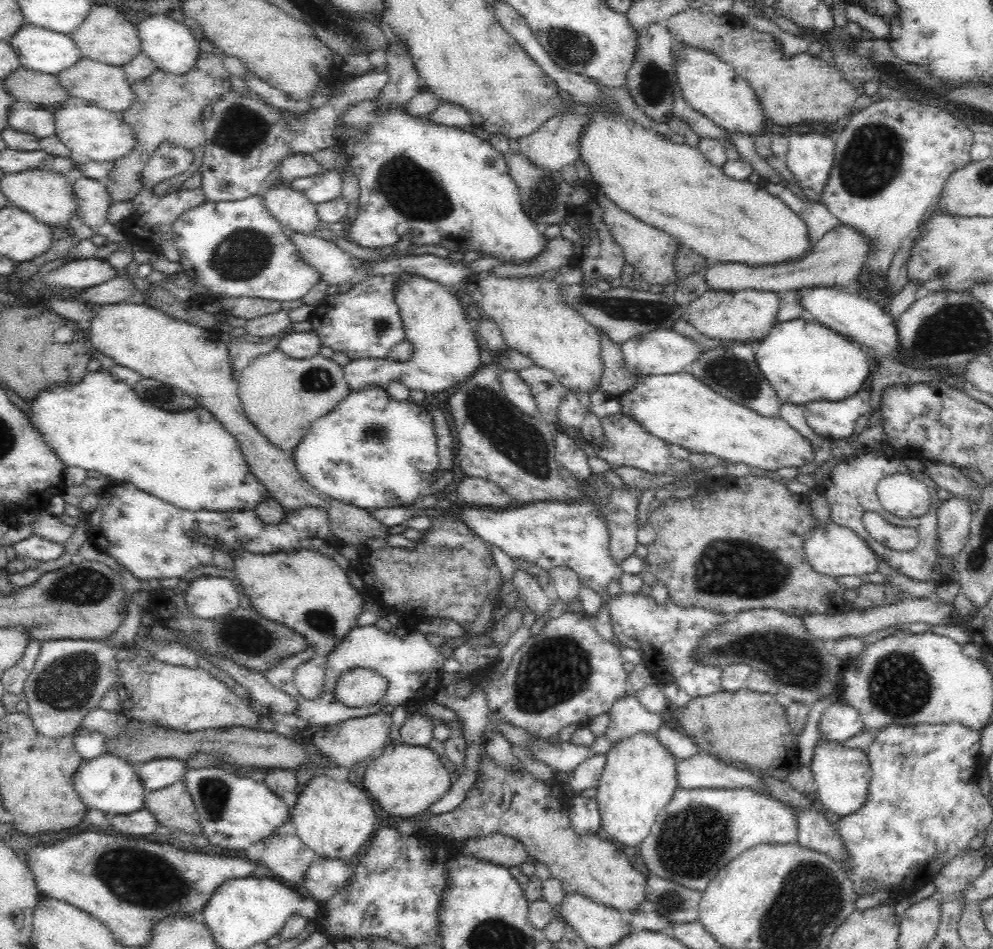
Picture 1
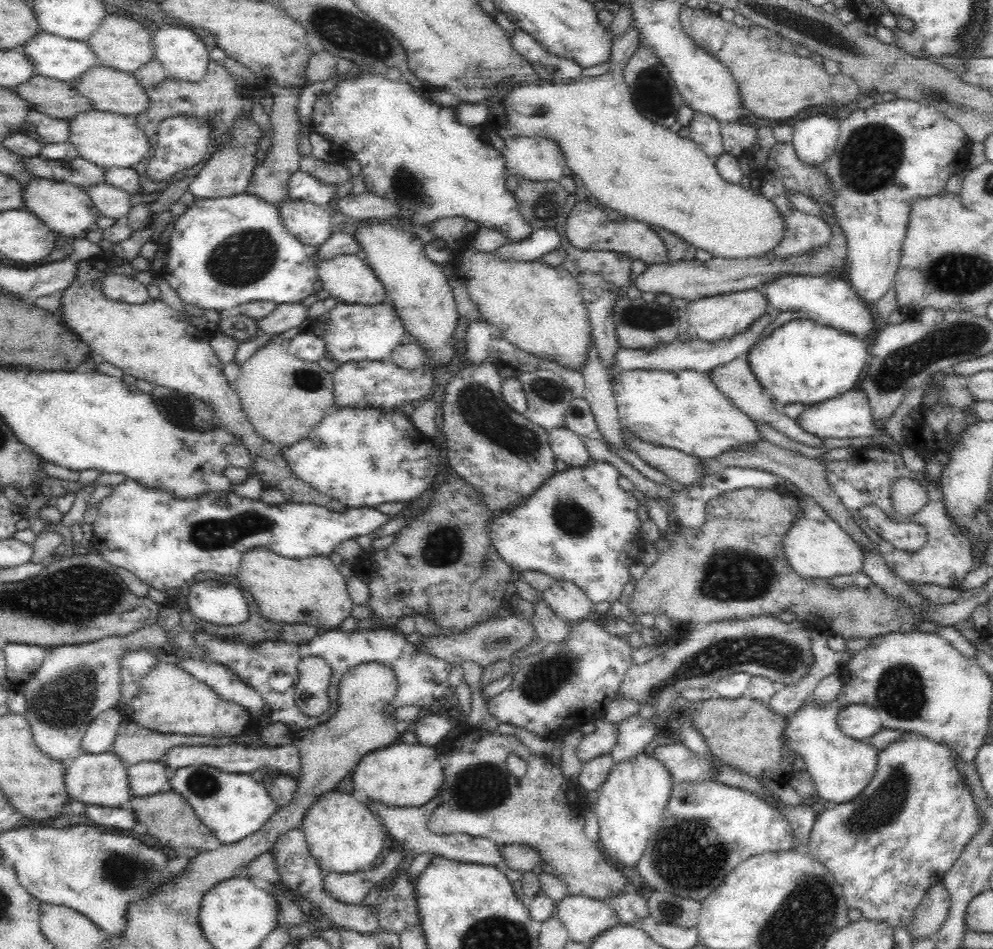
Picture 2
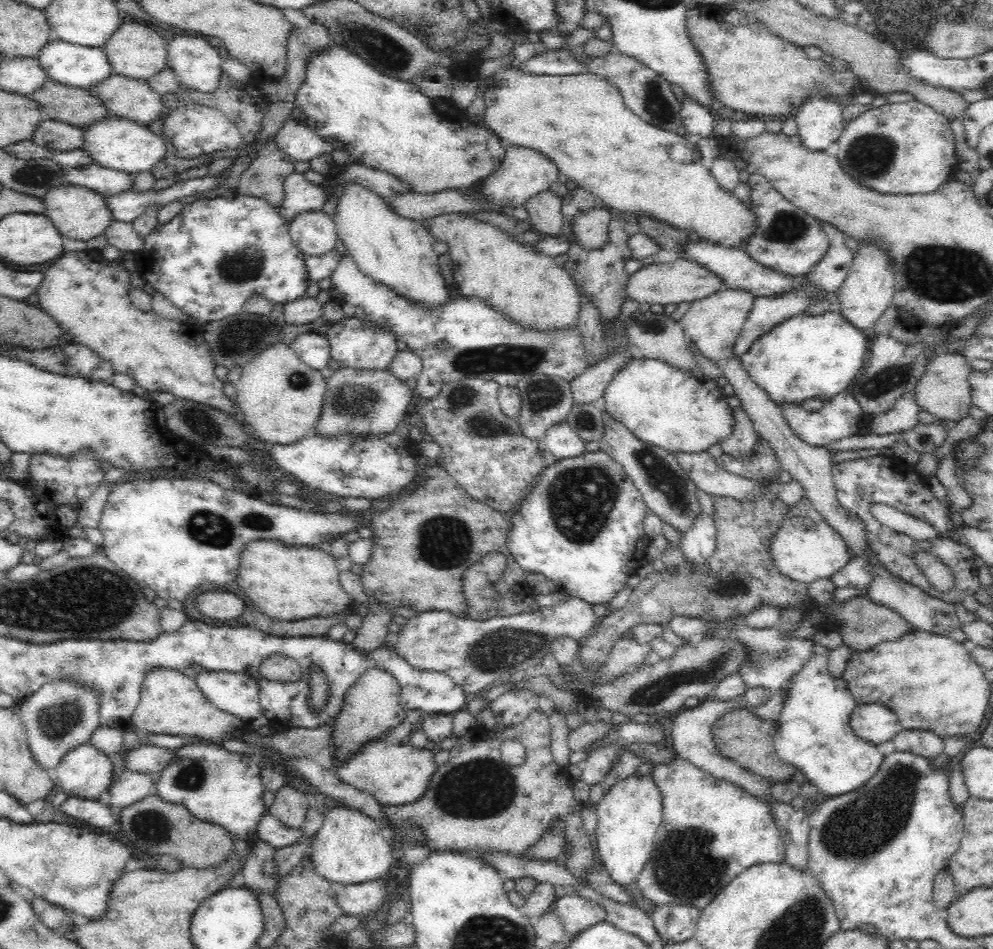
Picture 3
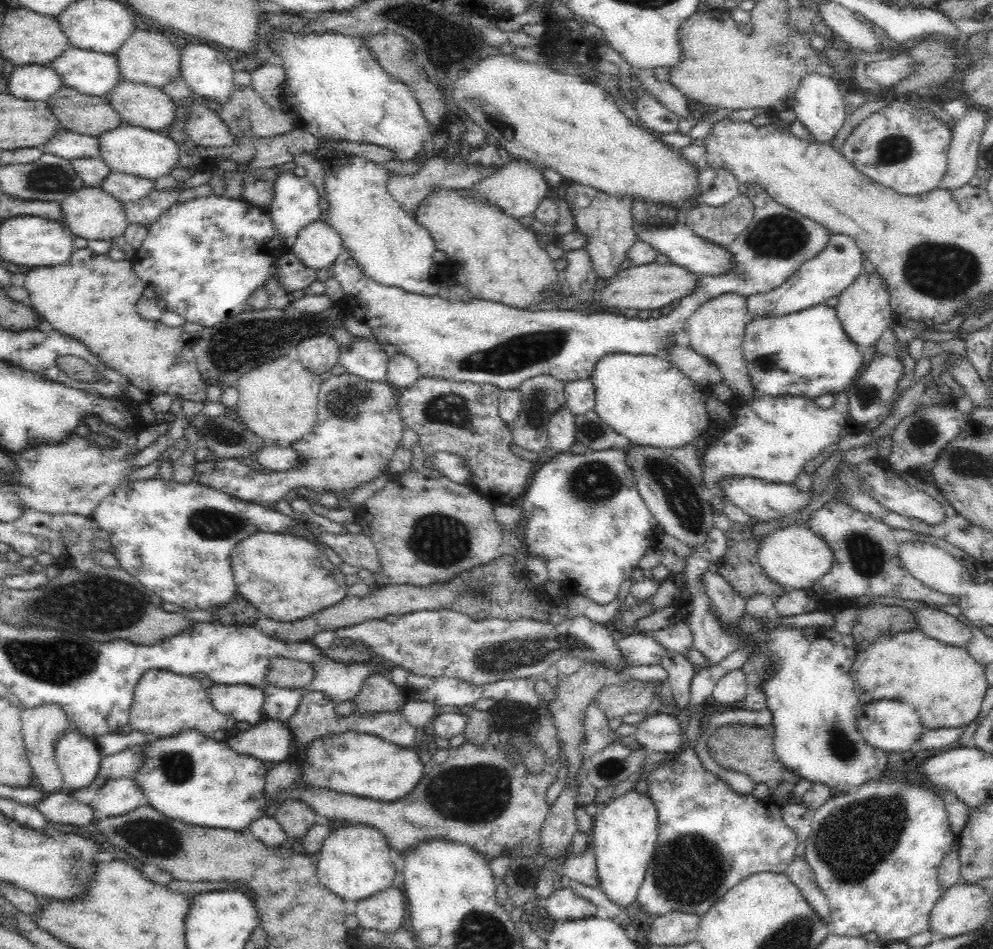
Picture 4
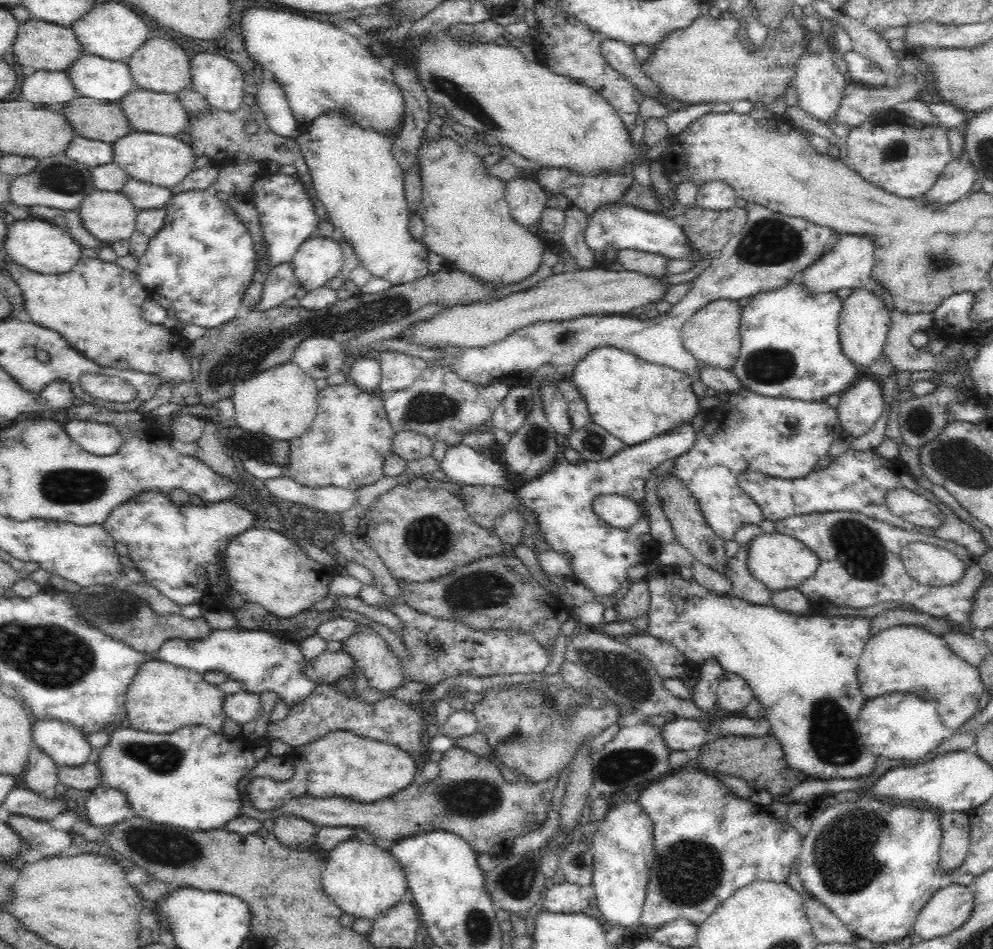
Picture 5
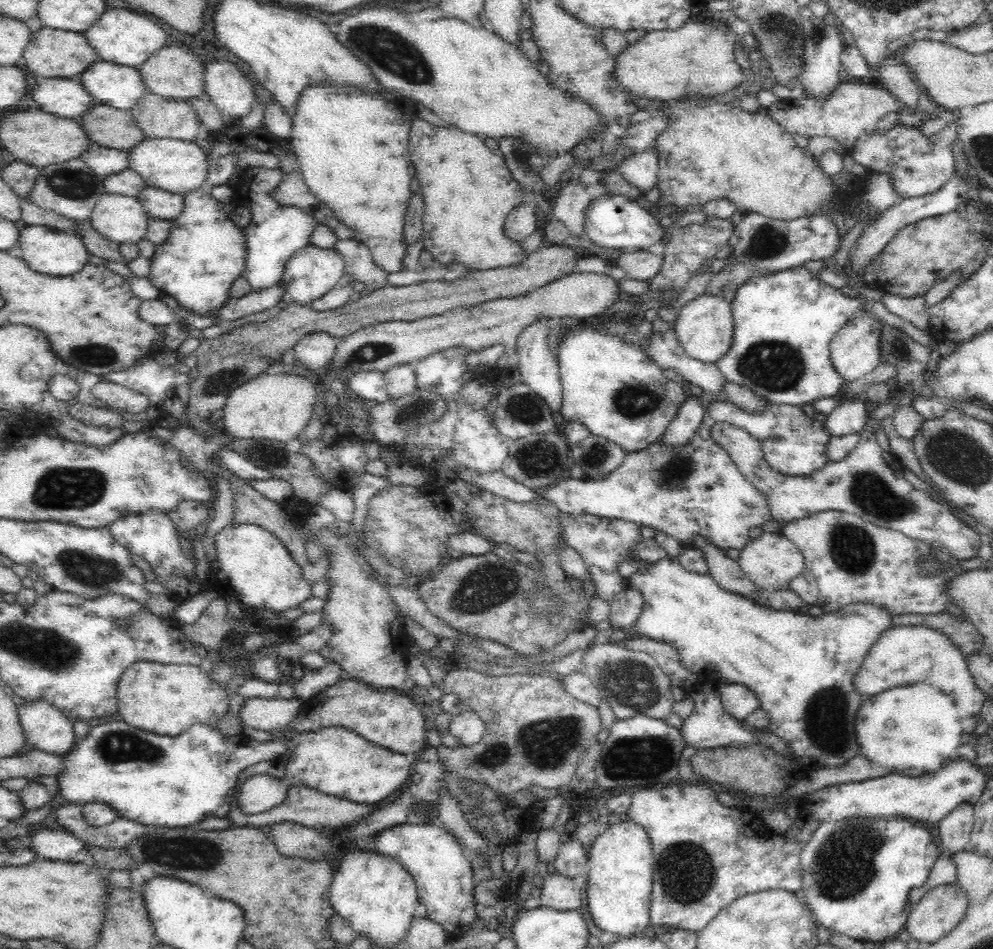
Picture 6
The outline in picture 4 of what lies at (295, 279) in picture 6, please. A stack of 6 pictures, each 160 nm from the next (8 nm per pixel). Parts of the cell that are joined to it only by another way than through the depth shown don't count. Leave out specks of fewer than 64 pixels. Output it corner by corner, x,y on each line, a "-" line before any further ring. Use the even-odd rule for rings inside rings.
316,222
300,229
290,252
312,271
328,269
343,249
340,235
327,222

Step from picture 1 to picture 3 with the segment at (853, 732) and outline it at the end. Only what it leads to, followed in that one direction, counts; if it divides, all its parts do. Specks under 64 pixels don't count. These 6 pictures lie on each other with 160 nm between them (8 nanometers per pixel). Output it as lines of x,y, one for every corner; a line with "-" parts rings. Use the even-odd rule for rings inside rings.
861,704
852,711
851,727
858,738
887,749
892,737
904,729
896,714
884,704

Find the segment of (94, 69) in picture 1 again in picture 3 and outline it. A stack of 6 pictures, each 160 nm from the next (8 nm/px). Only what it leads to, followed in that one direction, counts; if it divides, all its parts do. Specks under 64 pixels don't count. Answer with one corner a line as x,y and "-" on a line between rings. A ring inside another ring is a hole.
112,73
108,79
103,80
89,91
104,103
112,116
122,117
141,125
149,125
156,118
163,116
161,114
163,110
162,95
154,92
146,80
131,79

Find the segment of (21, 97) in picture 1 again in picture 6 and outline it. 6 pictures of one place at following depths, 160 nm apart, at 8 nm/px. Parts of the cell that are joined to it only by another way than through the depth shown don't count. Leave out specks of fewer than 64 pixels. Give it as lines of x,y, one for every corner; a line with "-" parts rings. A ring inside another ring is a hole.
98,103
78,118
92,143
116,150
128,151
146,140
142,129
133,119
131,109
121,111

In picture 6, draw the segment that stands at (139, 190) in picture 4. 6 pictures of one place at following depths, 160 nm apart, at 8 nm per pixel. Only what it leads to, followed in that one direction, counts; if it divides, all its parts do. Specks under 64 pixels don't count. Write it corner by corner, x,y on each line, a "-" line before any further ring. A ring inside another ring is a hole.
146,187
137,196
152,219
172,221
184,210
184,195
166,192
159,188

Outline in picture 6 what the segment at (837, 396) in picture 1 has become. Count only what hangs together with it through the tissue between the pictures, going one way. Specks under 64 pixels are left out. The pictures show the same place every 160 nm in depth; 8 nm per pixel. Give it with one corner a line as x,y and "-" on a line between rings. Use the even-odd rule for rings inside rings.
796,266
766,276
748,278
735,289
730,307
732,346
714,363
726,381
744,386
772,404
791,406
802,406
818,398
832,397
845,386
845,381
833,368
829,345
841,328
869,307
864,297
843,294
839,288
824,283
817,273
808,271
804,266

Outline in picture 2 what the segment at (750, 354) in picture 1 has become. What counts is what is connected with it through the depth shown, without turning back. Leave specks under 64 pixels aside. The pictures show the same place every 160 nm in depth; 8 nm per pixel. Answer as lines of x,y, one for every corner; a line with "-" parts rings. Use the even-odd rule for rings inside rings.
744,354
744,356
740,356
740,358
736,360
732,360
732,363
724,364
724,366
720,366
716,368
716,370
708,373
710,379
712,379
714,385
720,392
723,392
724,396
727,396
727,398
752,421
758,421
767,424
768,426
772,426
772,428
775,428
781,434
807,446
814,448
826,447
823,438
814,436
813,434
802,430
802,427
800,427
795,420
791,420
788,416
783,414
781,407
775,403
773,398
767,398
767,396
760,392
760,390
762,390
761,385
758,383
758,380
754,377
754,374
750,369
747,357
748,354

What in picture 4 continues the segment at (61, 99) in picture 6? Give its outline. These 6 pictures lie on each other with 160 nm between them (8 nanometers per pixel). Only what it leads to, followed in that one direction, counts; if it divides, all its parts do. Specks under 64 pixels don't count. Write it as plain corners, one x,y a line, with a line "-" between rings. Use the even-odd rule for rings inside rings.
25,64
15,67
6,92
22,100
46,101
64,84
51,65

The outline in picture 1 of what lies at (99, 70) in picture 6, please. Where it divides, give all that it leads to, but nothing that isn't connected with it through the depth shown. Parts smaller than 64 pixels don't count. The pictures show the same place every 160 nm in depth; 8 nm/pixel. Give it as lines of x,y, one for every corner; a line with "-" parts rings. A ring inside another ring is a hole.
30,23
20,28
9,42
22,67
44,74
58,75
84,57
71,35

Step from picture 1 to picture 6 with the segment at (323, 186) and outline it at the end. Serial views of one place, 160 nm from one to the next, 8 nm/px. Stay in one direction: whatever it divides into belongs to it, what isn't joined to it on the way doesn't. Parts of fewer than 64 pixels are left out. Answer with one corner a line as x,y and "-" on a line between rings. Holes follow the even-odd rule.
248,166
241,171
241,180
233,189
232,202
247,206
250,211
250,224
242,227
244,270
240,272
240,276
250,283
254,292
280,284
288,259
299,248
310,245
310,232
319,224
319,220
302,209
282,206
270,197
269,193
279,184
282,176
279,167

